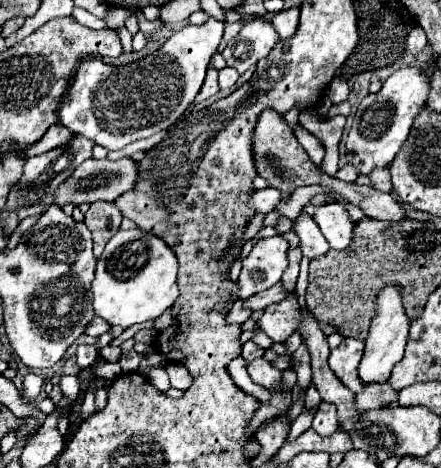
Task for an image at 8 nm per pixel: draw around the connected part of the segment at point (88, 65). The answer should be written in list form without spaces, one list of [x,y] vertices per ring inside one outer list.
[[[213,17],[203,25],[185,25],[153,55],[123,67],[111,67],[97,57],[81,61],[59,109],[61,125],[103,145],[107,151],[123,149],[137,139],[169,129],[199,93],[207,65],[223,37],[223,29],[225,23]]]

